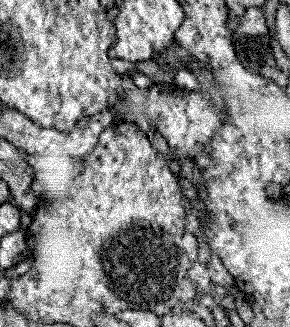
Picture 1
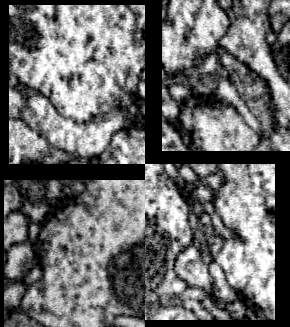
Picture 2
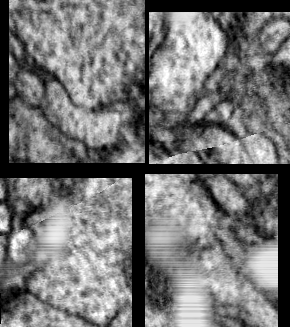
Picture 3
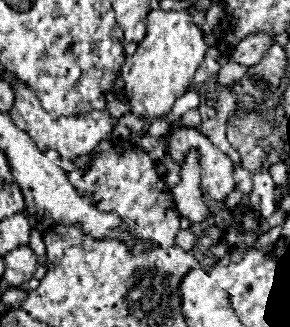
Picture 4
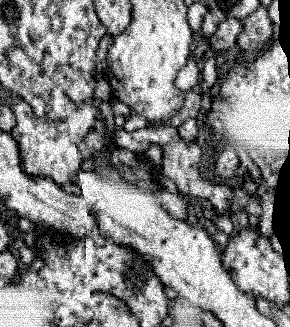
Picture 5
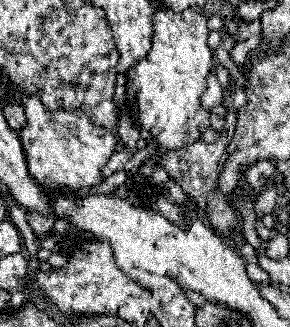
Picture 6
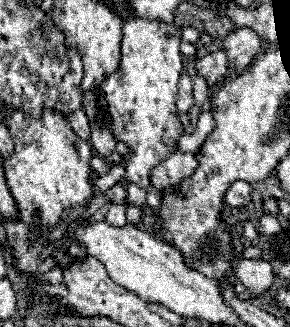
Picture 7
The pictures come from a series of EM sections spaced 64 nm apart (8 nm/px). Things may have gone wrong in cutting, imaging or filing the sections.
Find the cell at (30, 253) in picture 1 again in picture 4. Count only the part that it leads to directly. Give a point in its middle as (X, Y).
(90, 287)

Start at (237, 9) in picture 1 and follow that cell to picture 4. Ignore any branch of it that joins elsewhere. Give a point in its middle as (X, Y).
(249, 52)

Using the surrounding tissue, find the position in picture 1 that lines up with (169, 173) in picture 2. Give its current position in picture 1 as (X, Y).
(165, 155)

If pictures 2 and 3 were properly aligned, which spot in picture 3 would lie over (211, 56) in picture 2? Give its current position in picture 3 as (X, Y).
(210, 78)

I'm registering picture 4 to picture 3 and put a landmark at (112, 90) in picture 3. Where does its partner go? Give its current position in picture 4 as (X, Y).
(88, 99)

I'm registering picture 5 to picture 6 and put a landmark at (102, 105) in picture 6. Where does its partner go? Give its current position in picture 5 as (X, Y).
(81, 78)

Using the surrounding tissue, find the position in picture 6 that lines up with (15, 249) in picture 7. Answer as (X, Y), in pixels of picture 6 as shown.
(29, 231)

